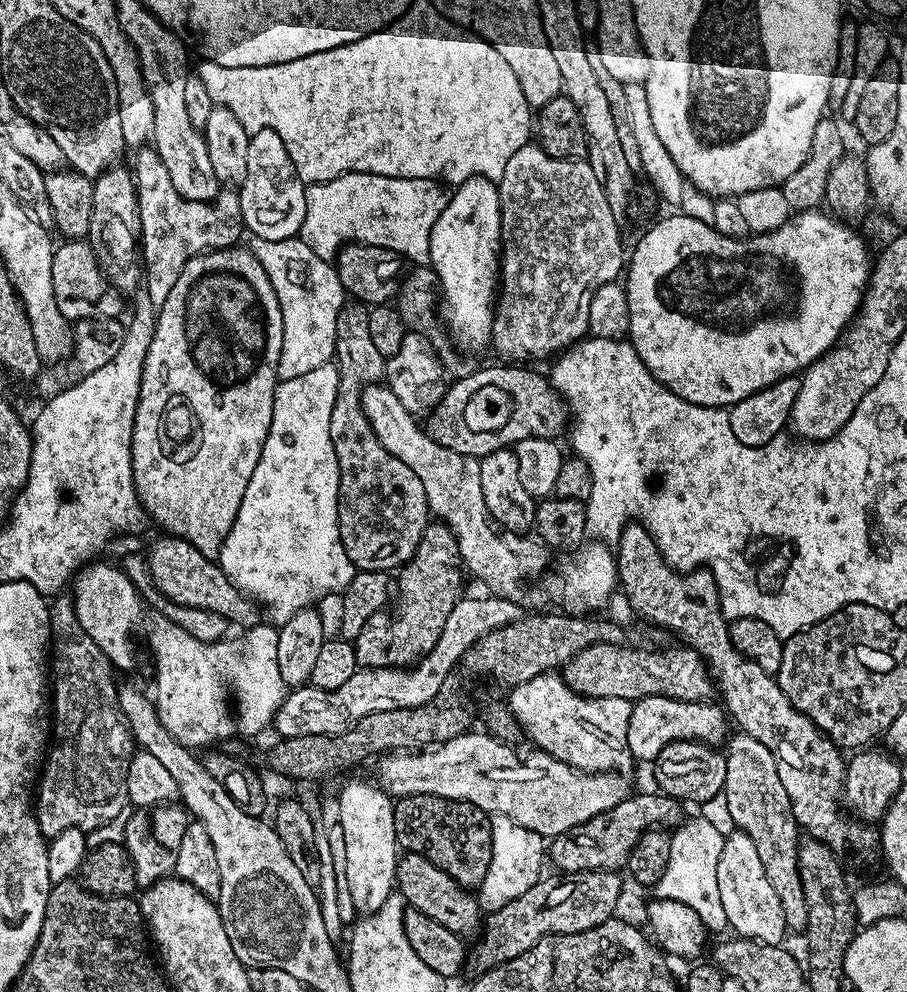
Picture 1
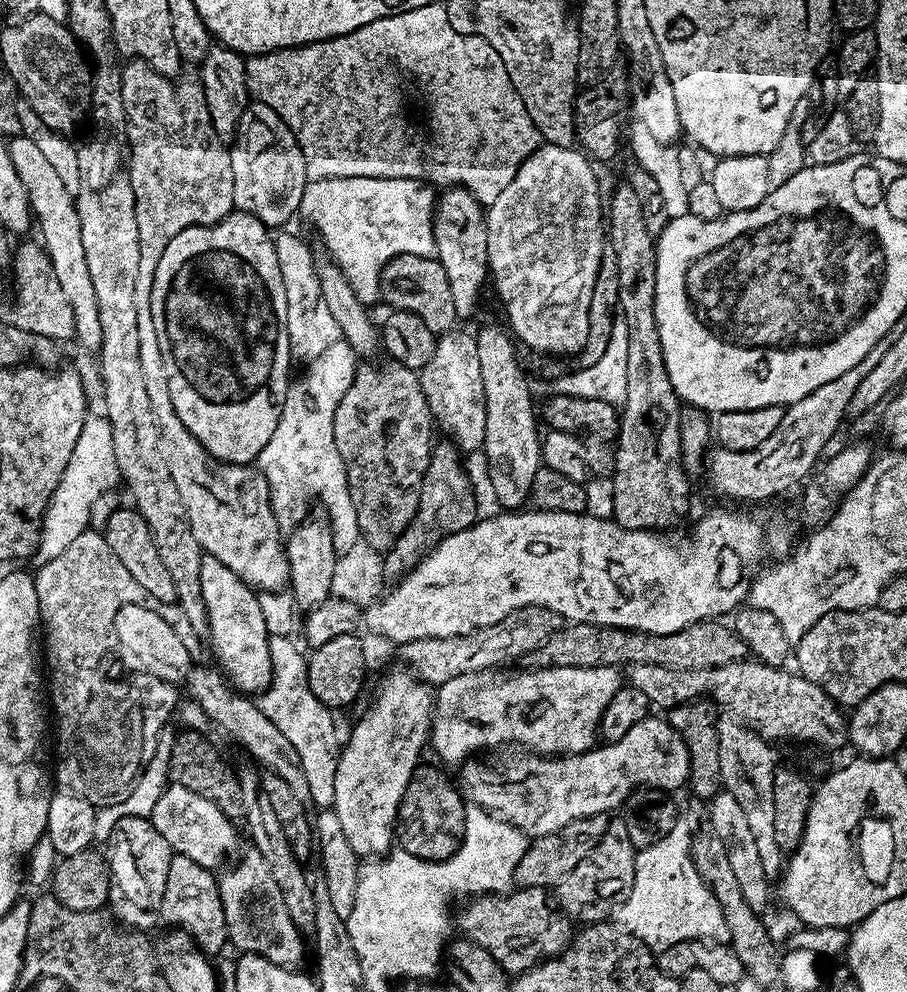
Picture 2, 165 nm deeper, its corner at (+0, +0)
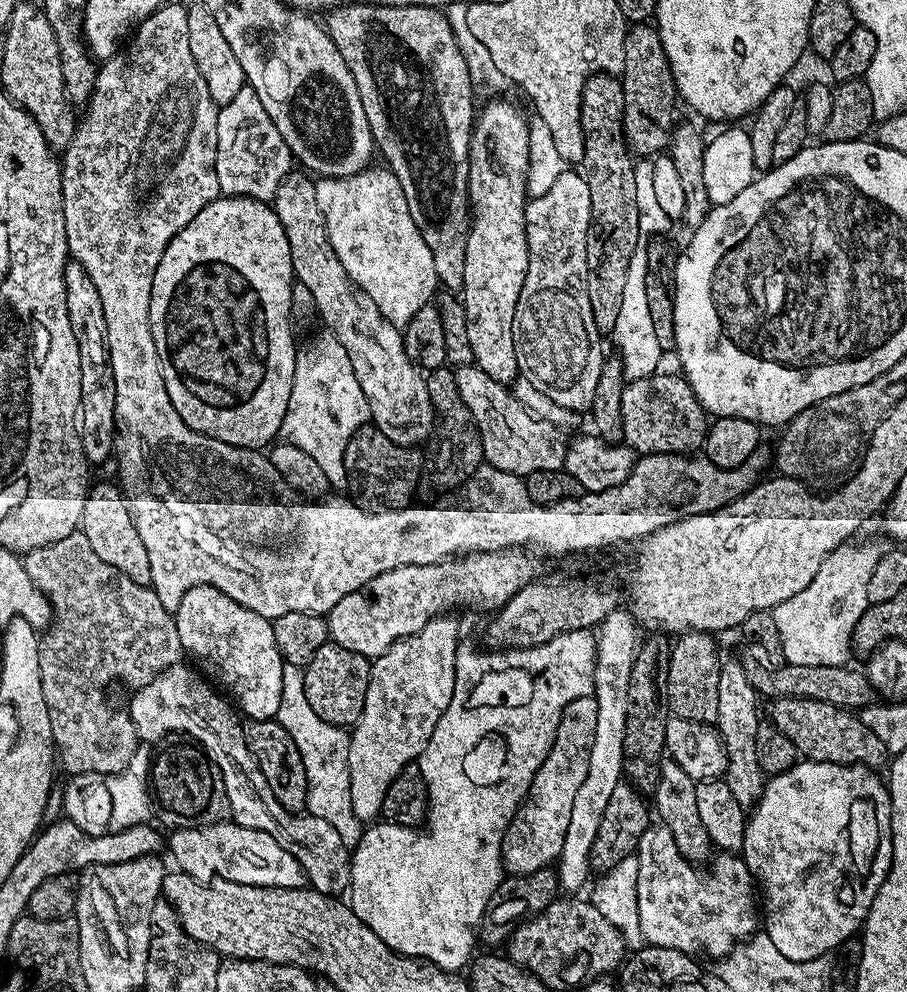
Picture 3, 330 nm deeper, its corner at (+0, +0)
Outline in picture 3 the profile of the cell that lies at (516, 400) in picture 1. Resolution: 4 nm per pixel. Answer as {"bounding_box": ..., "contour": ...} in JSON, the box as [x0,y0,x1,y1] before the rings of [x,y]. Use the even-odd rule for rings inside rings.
{"bounding_box":[622,373,710,456],"contour":[[[677,373],[654,374],[629,381],[622,392],[622,420],[623,443],[640,456],[695,453],[703,447],[710,427],[708,414],[698,402],[693,388]]]}

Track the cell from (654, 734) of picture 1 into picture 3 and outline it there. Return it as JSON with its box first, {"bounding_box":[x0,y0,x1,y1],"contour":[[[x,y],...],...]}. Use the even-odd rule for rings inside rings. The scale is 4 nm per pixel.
{"bounding_box":[500,695,598,876],"contour":[[[593,695],[570,702],[560,716],[552,748],[534,774],[530,790],[524,793],[524,801],[513,812],[504,832],[504,840],[500,843],[500,858],[511,875],[528,876],[534,870],[555,865],[562,854],[570,810],[573,809],[577,791],[585,781],[597,719],[598,702]]]}

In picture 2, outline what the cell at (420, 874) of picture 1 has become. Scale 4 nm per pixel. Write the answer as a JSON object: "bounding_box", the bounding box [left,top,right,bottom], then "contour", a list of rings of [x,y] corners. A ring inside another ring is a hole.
{"bounding_box":[458,888,574,974],"contour":[[[522,888],[509,891],[507,894],[492,894],[487,898],[473,899],[469,904],[472,905],[458,916],[458,928],[464,931],[461,933],[467,939],[482,946],[482,950],[493,956],[509,974],[529,972],[540,961],[560,955],[574,935],[573,921],[550,903],[549,893],[542,888]]]}

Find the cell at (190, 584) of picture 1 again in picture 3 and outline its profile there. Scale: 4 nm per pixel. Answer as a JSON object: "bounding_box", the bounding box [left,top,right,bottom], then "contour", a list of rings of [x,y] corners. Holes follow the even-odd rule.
{"bounding_box":[79,483,150,585],"contour":[[[93,483],[89,487],[88,496],[84,500],[79,531],[83,532],[86,542],[90,542],[90,547],[94,549],[94,554],[98,554],[98,558],[102,558],[106,566],[114,566],[114,570],[126,574],[130,582],[150,585],[150,559],[145,543],[134,526],[128,501],[115,483],[113,485]]]}

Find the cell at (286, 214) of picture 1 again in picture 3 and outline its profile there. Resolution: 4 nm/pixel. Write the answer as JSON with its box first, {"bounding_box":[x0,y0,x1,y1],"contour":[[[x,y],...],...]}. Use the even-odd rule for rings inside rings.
{"bounding_box":[216,86,294,202],"contour":[[[246,86],[238,90],[228,104],[219,105],[219,110],[216,173],[221,193],[265,202],[275,201],[278,186],[282,186],[289,172],[293,171],[294,157],[282,134],[278,134],[278,126],[270,122],[266,106],[262,106],[258,94]]]}

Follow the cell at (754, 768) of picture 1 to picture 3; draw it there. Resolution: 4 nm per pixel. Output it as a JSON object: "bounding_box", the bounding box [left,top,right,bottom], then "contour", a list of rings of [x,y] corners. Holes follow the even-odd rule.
{"bounding_box":[715,659,766,809],"contour":[[[725,659],[720,665],[718,674],[718,718],[715,729],[720,733],[726,746],[728,770],[726,779],[734,798],[745,808],[751,809],[764,792],[766,774],[762,766],[758,766],[758,726],[762,722],[758,697],[754,686],[750,686],[750,678],[746,678],[746,670],[739,659]]]}

